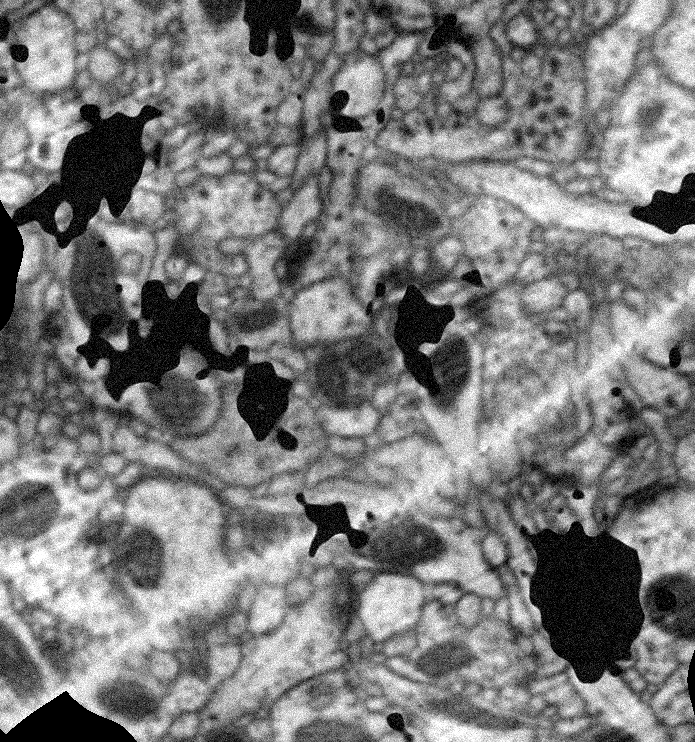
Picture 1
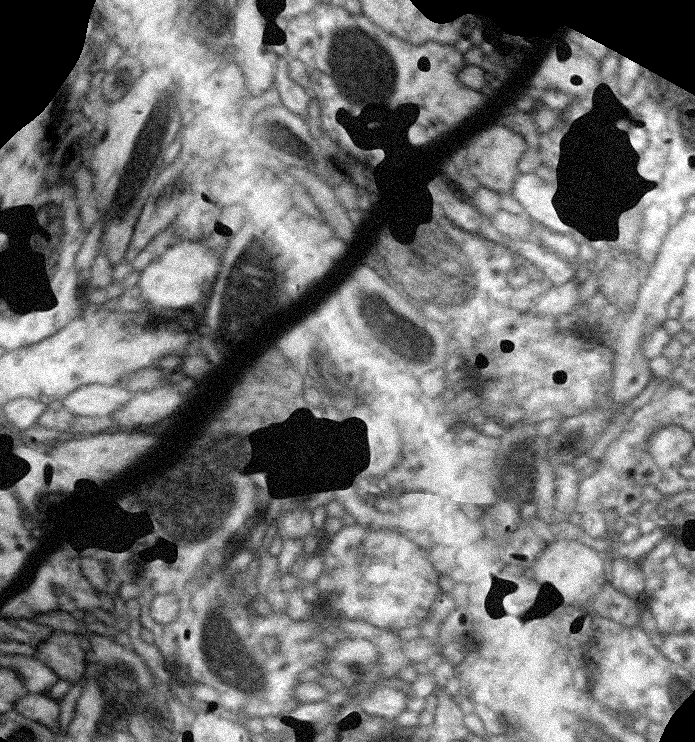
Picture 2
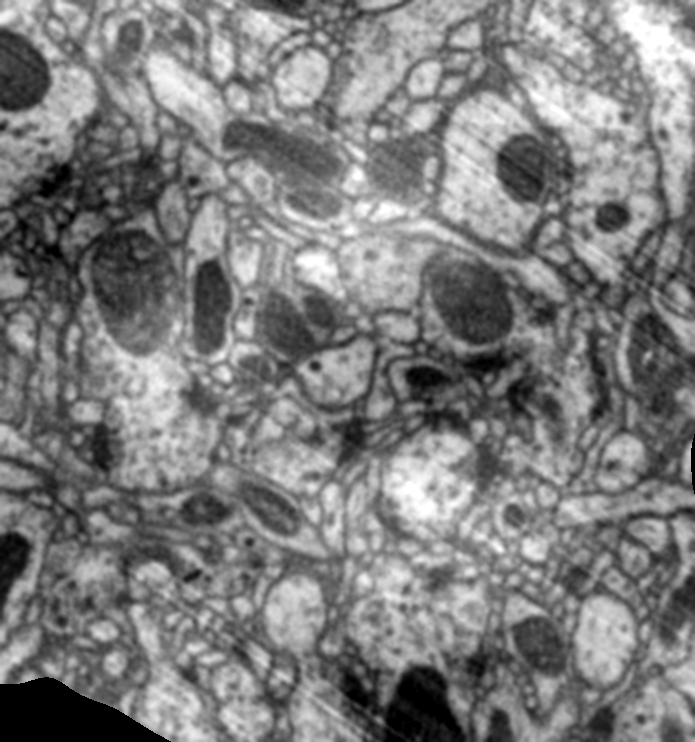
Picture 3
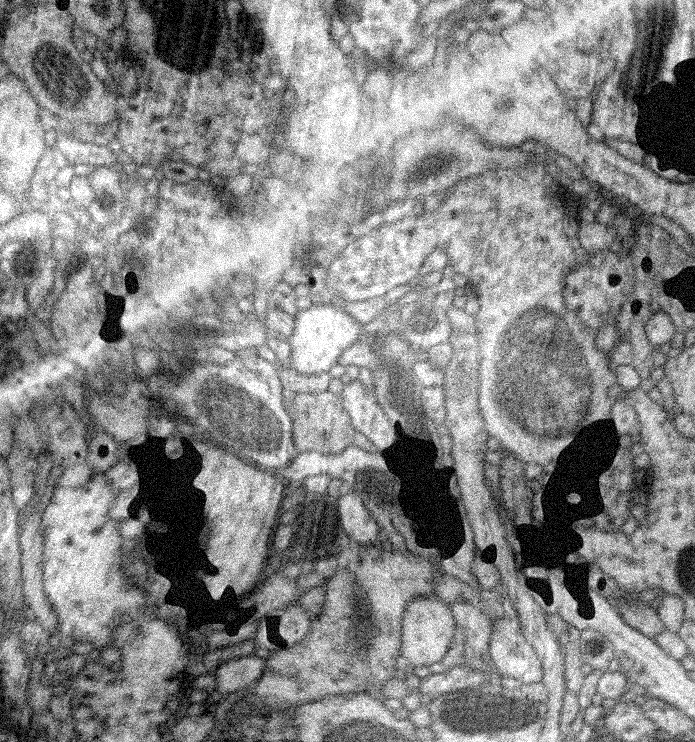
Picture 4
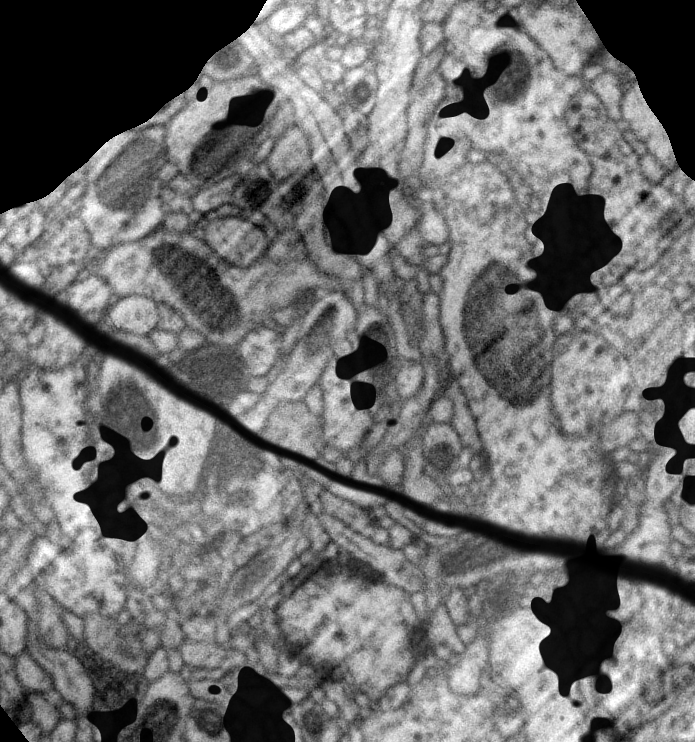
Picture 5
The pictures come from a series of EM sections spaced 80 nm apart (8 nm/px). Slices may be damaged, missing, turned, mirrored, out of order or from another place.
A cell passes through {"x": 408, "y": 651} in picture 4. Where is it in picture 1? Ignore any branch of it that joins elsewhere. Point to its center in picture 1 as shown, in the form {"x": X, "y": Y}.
{"x": 392, "y": 603}

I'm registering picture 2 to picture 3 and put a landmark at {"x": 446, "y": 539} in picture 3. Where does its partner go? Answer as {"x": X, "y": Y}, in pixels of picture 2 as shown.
{"x": 427, "y": 626}

